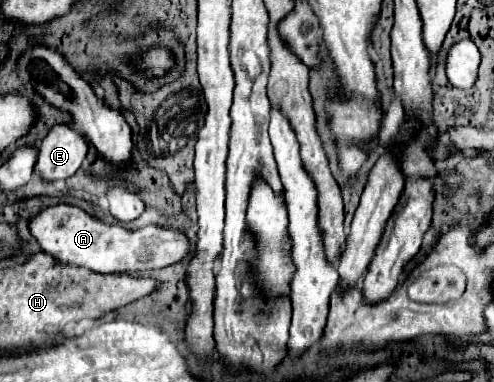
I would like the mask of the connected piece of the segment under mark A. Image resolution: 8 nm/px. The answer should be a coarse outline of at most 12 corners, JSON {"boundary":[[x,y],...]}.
{"boundary":[[73,205],[29,229],[45,253],[99,273],[161,269],[185,257],[185,235],[127,231]]}

